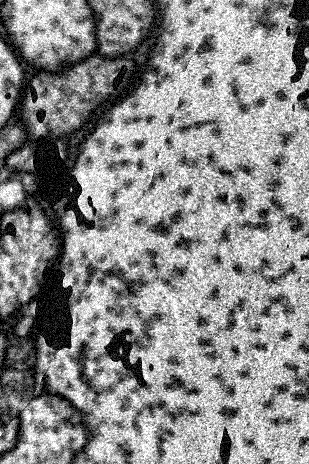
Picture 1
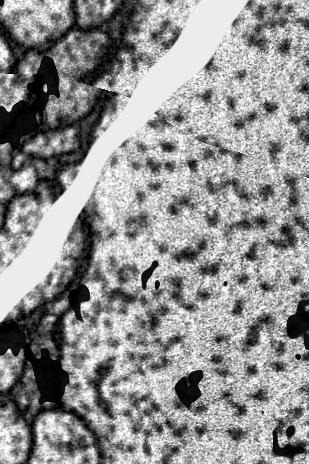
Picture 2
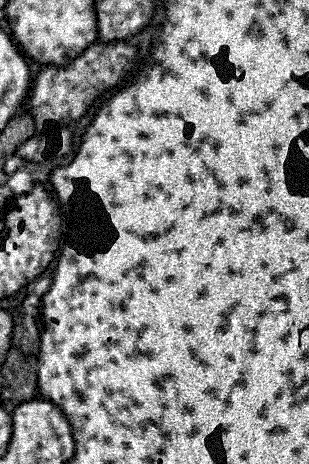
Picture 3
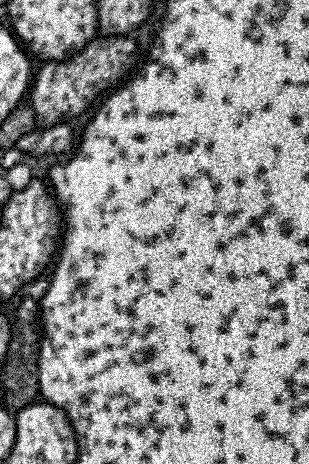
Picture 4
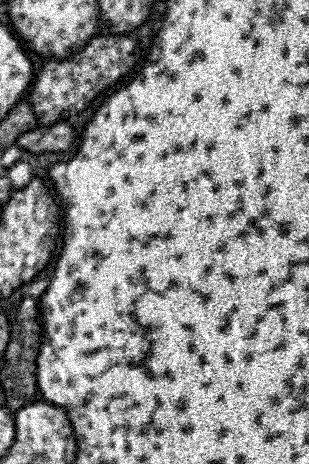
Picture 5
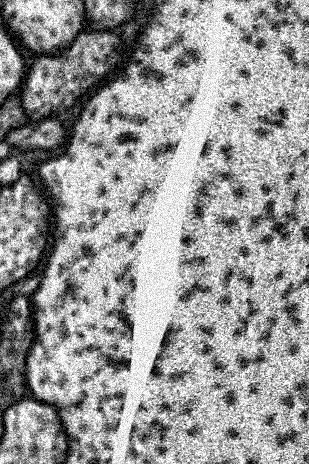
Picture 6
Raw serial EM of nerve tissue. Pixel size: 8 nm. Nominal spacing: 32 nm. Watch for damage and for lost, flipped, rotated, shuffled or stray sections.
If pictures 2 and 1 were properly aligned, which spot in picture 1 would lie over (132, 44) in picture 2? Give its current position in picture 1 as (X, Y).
(157, 68)

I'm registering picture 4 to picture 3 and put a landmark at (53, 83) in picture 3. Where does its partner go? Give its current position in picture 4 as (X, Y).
(53, 80)

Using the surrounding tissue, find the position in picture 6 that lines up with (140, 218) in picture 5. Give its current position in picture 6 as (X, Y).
(130, 216)

